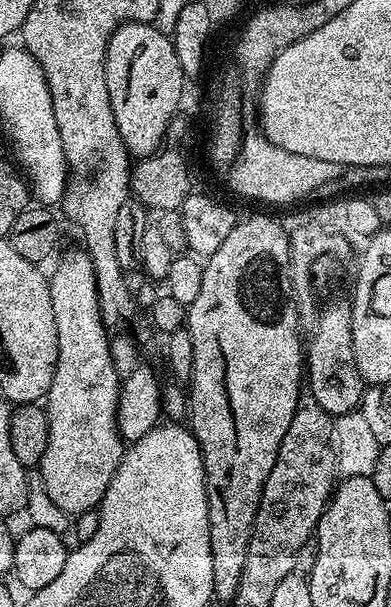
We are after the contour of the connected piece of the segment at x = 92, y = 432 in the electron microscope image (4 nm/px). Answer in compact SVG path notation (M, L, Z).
M84 249L71 251L54 268L53 274L51 270L49 291L51 308L55 312L55 328L59 336L59 356L51 388L43 402L47 416L47 449L43 452L39 473L43 488L47 488L47 496L51 496L51 500L55 500L55 504L59 504L63 512L76 516L100 507L125 454L126 447L123 445L121 432L117 429L117 401L121 396L123 379L111 360L111 334L101 318L95 268Z

